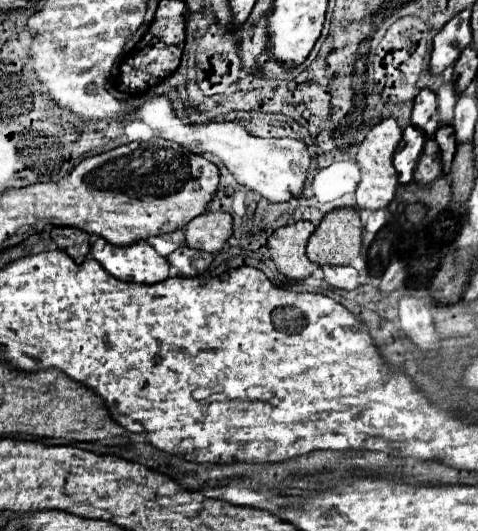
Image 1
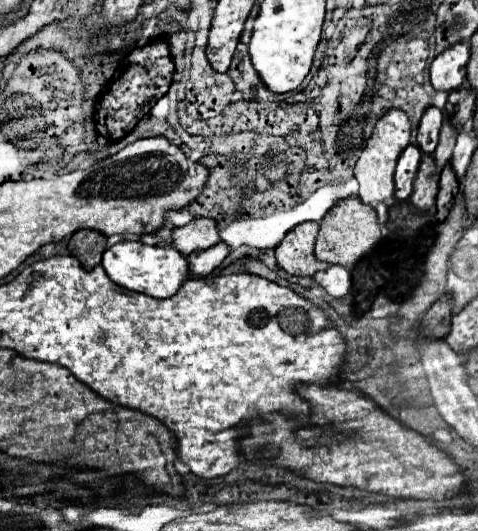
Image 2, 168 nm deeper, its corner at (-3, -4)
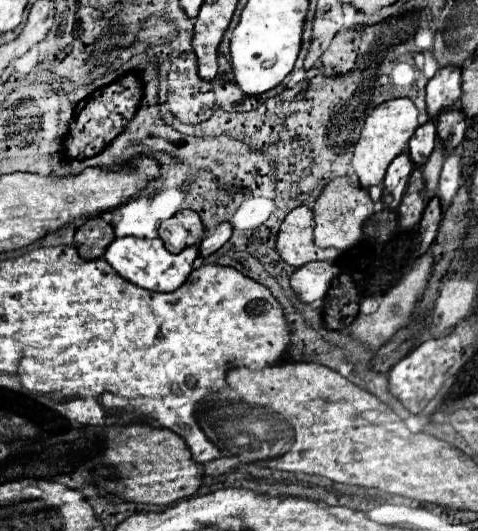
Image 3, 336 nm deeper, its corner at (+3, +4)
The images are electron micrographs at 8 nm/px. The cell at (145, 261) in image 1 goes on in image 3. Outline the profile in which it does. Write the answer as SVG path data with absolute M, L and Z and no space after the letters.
M124 236L124 238L114 238L114 242L106 248L106 262L128 282L134 282L140 288L154 290L154 292L174 292L180 288L188 274L192 272L192 262L198 256L198 246L190 246L178 254L170 254L164 248L164 242L160 238L146 240L146 238L134 238L134 236Z

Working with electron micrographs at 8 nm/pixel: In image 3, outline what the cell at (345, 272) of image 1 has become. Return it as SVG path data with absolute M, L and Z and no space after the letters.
M310 262L290 276L290 284L302 302L314 302L328 294L336 266L332 262Z

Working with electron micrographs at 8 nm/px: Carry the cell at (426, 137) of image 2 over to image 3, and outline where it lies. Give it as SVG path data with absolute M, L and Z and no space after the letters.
M432 120L418 126L418 130L414 132L410 140L410 148L408 148L410 158L414 160L416 166L422 166L428 160L430 152L434 150L434 140L436 140L436 126Z

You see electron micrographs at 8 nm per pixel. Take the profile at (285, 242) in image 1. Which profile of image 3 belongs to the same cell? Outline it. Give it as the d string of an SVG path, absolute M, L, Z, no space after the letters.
M306 206L294 208L282 222L276 250L282 260L294 268L300 268L314 260L334 260L336 248L318 248L312 238L312 210Z

